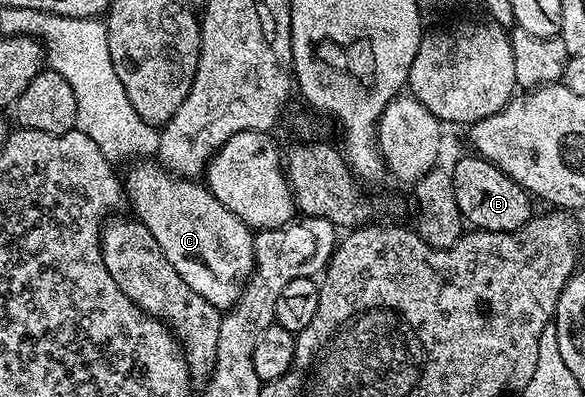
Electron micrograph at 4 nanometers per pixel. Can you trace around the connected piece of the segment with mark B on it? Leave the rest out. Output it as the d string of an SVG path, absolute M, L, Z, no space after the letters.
M461 157L451 165L451 172L455 203L462 218L468 224L470 221L473 224L470 226L474 230L486 229L496 233L519 231L519 227L526 225L535 215L531 194L522 185L515 183L515 179L511 179L500 167L492 165L484 157Z

